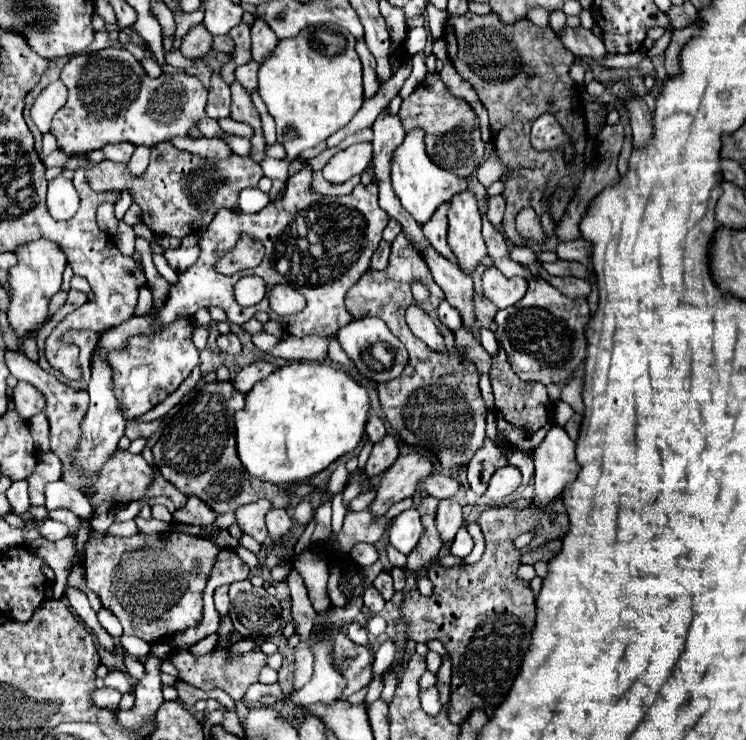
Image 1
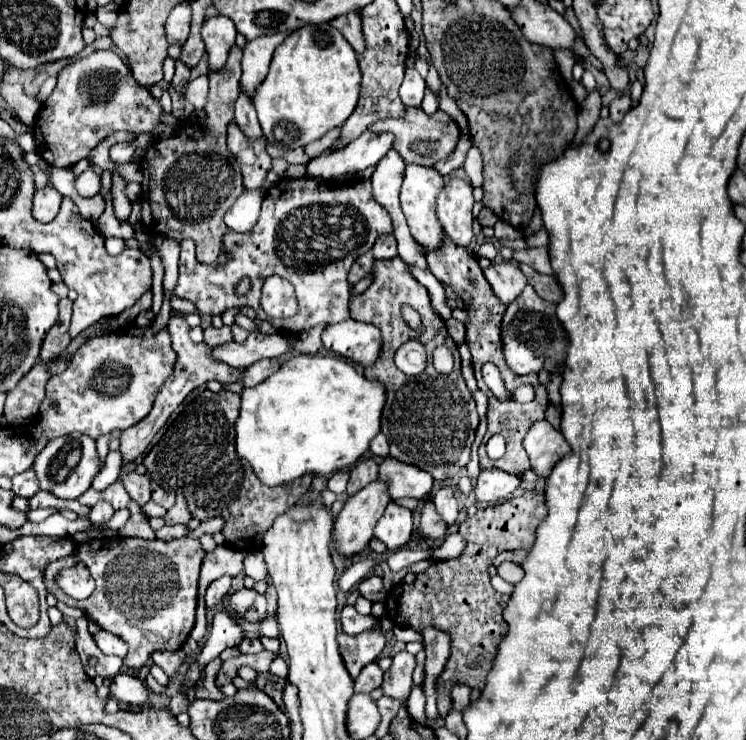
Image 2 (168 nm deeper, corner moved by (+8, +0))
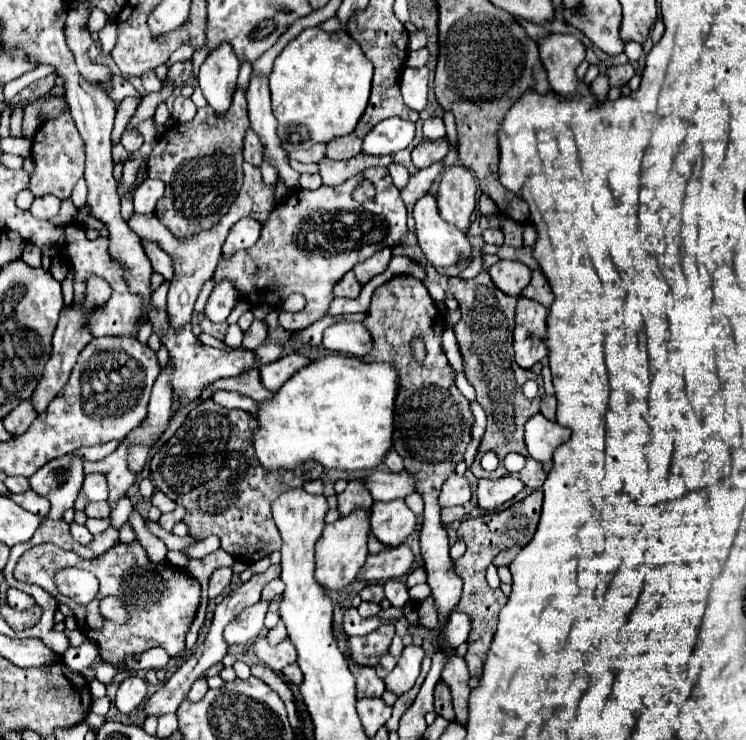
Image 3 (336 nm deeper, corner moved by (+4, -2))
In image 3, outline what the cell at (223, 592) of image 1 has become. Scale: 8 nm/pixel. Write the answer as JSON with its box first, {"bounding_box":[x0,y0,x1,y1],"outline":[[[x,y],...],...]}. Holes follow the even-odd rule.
{"bounding_box":[208,568,232,600],"outline":[[[220,568],[218,572],[214,572],[210,576],[210,588],[208,588],[210,600],[220,596],[230,586],[230,582],[232,582],[232,570],[230,568]]]}

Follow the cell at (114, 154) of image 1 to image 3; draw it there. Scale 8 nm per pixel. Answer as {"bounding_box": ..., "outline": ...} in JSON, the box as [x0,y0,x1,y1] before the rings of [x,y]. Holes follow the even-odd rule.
{"bounding_box":[122,130,144,152],"outline":[[[126,130],[126,132],[122,134],[122,146],[124,146],[128,152],[136,152],[136,150],[142,146],[142,142],[144,142],[144,138],[142,138],[142,134],[140,134],[138,130]]]}

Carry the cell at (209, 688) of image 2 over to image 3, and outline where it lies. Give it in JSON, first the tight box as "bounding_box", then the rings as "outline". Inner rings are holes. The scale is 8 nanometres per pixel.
{"bounding_box":[188,678,208,700],"outline":[[[200,678],[200,680],[196,680],[194,684],[192,684],[192,688],[190,688],[190,694],[188,694],[188,700],[200,700],[204,694],[206,694],[206,690],[208,690],[208,684],[206,684],[206,678]]]}

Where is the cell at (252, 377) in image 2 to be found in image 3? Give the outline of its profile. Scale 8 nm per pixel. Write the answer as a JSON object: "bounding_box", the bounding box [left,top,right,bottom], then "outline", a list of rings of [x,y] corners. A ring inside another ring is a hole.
{"bounding_box":[260,354,310,392],"outline":[[[288,354],[288,356],[278,358],[272,364],[264,364],[264,366],[260,366],[262,384],[266,386],[266,390],[274,392],[290,378],[290,374],[294,374],[298,368],[302,368],[306,364],[310,364],[310,360],[300,354]]]}

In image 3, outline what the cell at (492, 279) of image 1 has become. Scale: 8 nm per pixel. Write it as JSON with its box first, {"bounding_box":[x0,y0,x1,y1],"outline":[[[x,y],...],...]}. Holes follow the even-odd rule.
{"bounding_box":[488,260,530,296],"outline":[[[500,260],[488,270],[492,282],[508,296],[520,296],[530,282],[530,268],[522,262]]]}

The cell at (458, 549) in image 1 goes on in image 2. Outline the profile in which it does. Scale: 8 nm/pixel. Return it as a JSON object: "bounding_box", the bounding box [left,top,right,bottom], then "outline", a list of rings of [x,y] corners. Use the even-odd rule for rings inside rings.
{"bounding_box":[386,549,432,572],"outline":[[[399,549],[390,553],[386,557],[386,562],[390,569],[397,572],[405,567],[408,567],[416,562],[416,560],[423,560],[432,556],[432,550],[406,550]]]}

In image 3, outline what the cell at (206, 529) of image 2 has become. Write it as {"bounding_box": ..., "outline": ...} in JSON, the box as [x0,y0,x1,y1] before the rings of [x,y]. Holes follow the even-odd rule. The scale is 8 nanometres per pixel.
{"bounding_box":[144,520,200,550],"outline":[[[144,520],[146,522],[146,528],[150,530],[150,532],[154,532],[158,538],[162,538],[164,540],[164,544],[168,546],[168,550],[184,550],[184,548],[188,548],[188,546],[192,546],[192,544],[196,544],[196,542],[200,542],[200,538],[196,538],[196,536],[184,536],[184,538],[180,538],[180,536],[174,536],[172,532],[166,532],[166,530],[162,530],[162,526],[158,526],[154,520]]]}

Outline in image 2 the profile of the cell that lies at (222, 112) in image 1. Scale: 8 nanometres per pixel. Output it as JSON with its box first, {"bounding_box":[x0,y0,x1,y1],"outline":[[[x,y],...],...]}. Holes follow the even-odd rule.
{"bounding_box":[186,76,208,110],"outline":[[[198,76],[188,82],[186,98],[190,100],[190,104],[194,104],[194,108],[202,110],[206,104],[206,96],[208,96],[208,76]]]}

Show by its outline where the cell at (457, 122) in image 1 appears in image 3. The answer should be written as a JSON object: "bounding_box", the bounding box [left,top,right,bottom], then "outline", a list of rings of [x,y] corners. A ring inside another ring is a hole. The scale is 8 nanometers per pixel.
{"bounding_box":[412,138,450,168],"outline":[[[422,138],[422,142],[412,150],[412,162],[416,168],[428,168],[436,160],[442,160],[450,150],[448,138],[438,138],[434,142]]]}

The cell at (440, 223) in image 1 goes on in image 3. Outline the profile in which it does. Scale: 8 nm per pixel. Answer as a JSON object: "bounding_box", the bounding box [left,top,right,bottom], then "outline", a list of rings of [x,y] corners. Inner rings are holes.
{"bounding_box":[448,272,546,488],"outline":[[[480,272],[476,276],[476,280],[470,280],[470,282],[466,282],[460,276],[448,278],[448,288],[454,294],[454,298],[458,300],[460,312],[462,312],[462,320],[454,326],[454,334],[458,338],[458,346],[460,346],[460,352],[464,356],[466,378],[474,386],[476,400],[484,406],[486,416],[488,416],[488,428],[486,428],[486,434],[480,442],[478,456],[492,450],[500,458],[500,466],[494,472],[482,470],[482,466],[480,466],[482,458],[476,458],[476,462],[472,464],[470,470],[476,478],[494,480],[494,478],[508,476],[510,472],[504,468],[502,460],[508,452],[518,452],[518,454],[526,456],[526,466],[520,472],[516,472],[514,478],[520,478],[528,488],[540,488],[546,480],[546,474],[542,470],[542,464],[532,460],[526,452],[524,424],[528,422],[530,416],[540,412],[540,402],[542,402],[540,396],[544,394],[544,384],[542,384],[540,374],[534,374],[532,370],[522,370],[514,362],[512,330],[514,330],[514,310],[516,310],[518,298],[506,296],[502,290],[498,290],[494,286],[494,282],[490,280],[488,272]],[[530,378],[538,380],[538,384],[540,384],[540,396],[534,398],[534,400],[526,400],[524,394],[522,394],[522,384]]]}

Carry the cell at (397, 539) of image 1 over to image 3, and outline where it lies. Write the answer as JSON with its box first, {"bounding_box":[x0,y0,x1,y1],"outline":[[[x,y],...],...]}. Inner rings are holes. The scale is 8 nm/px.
{"bounding_box":[370,500,416,546],"outline":[[[404,500],[374,502],[370,512],[372,534],[386,546],[400,546],[416,528],[416,514]]]}

